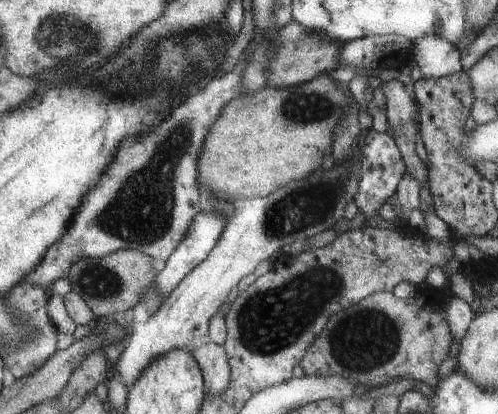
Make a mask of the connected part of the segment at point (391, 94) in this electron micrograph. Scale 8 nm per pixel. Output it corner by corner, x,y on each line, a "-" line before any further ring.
396,80
382,82
380,89
386,100
384,108
388,128
394,134
394,140
400,148
406,171
419,183
427,180
427,169
414,151
414,134
416,131
415,106
411,87

